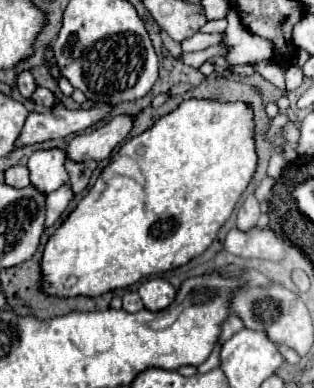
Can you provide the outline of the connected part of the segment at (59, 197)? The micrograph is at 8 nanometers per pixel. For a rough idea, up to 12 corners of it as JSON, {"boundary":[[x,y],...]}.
{"boundary":[[70,185],[46,195],[46,227],[60,219],[70,199]]}

